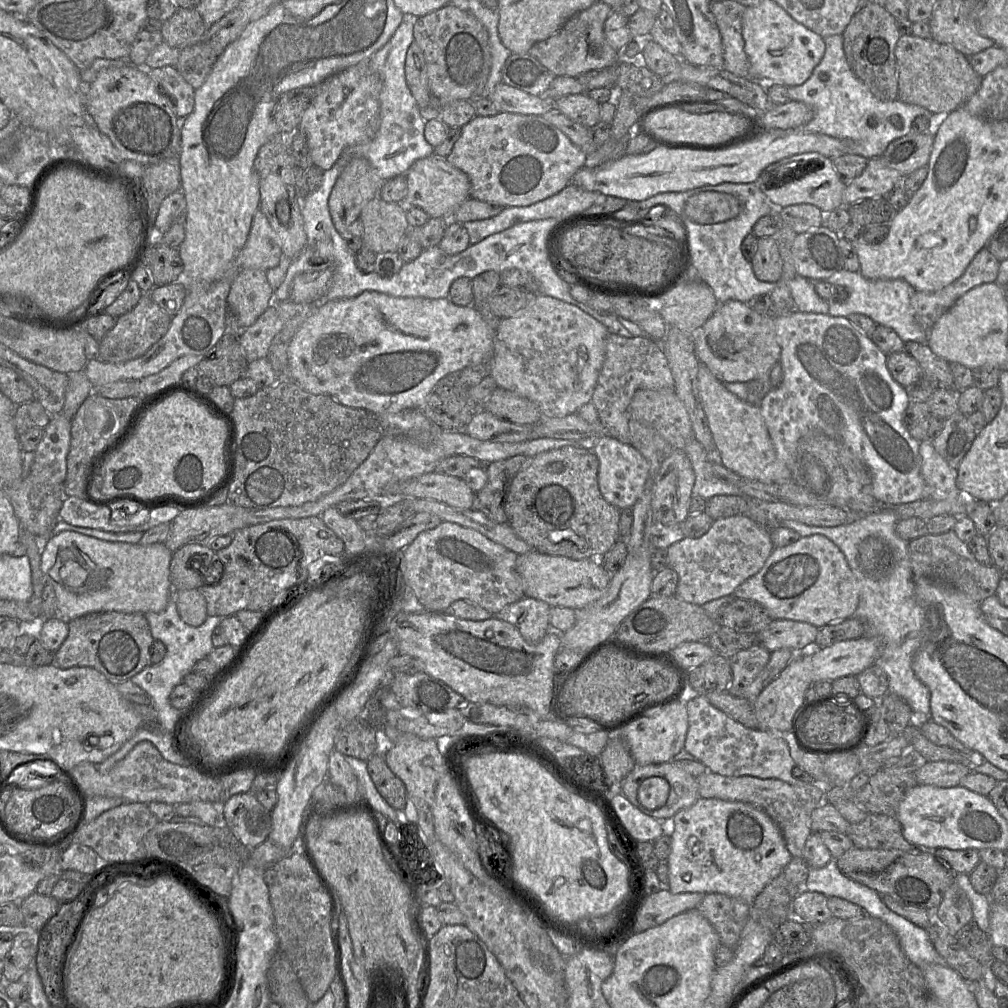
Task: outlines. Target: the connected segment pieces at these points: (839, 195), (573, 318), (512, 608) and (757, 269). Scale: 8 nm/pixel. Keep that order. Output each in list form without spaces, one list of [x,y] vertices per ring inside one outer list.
[[[825,157],[816,170],[783,182],[779,187],[760,187],[776,208],[796,204],[811,204],[823,213],[843,206],[846,185],[837,176],[832,160]]]
[[[537,295],[524,310],[501,319],[489,375],[499,388],[535,403],[543,417],[576,414],[592,400],[609,334],[604,324],[580,308],[551,296]]]
[[[530,597],[504,607],[494,617],[515,626],[529,643],[538,643],[551,629],[549,623],[551,606],[542,600]]]
[[[773,237],[758,239],[756,252],[750,263],[758,280],[777,283],[781,279],[783,262],[778,244]]]

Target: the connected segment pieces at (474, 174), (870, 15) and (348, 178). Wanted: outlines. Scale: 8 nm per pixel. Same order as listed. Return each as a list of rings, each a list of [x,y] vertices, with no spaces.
[[[499,112],[494,116],[476,115],[470,122],[462,126],[460,128],[460,135],[455,142],[451,153],[446,157],[446,160],[468,176],[470,180],[470,198],[505,208],[529,206],[562,191],[571,183],[576,172],[586,165],[587,155],[580,148],[575,146],[561,130],[546,121],[542,116]]]
[[[861,4],[844,30],[843,50],[853,73],[881,101],[899,98],[895,48],[901,36],[897,20],[878,4]]]
[[[355,157],[351,159],[345,168],[339,175],[336,184],[331,192],[329,198],[329,210],[336,230],[342,234],[346,235],[348,233],[349,226],[357,219],[359,219],[361,210],[363,207],[372,199],[379,196],[380,189],[384,183],[384,180],[375,172],[372,165],[368,160],[362,157]]]

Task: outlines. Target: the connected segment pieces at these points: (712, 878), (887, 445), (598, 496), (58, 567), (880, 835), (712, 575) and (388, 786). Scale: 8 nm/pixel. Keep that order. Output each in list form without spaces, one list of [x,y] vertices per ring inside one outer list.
[[[698,798],[692,806],[683,809],[674,815],[671,839],[672,851],[667,860],[667,864],[669,868],[668,890],[672,893],[718,893],[752,904],[754,899],[765,888],[765,886],[779,876],[784,867],[792,859],[792,855],[786,848],[783,836],[772,819],[766,813],[742,802],[725,801],[716,798]]]
[[[794,312],[775,319],[776,339],[781,347],[780,364],[783,378],[781,384],[772,388],[760,401],[758,407],[767,426],[768,433],[777,457],[792,471],[796,462],[799,442],[810,430],[821,430],[826,435],[834,438],[850,448],[870,469],[874,497],[885,506],[894,506],[912,503],[926,499],[926,484],[921,471],[921,457],[919,454],[920,442],[910,435],[904,425],[904,413],[909,406],[908,390],[897,383],[887,368],[887,356],[872,340],[857,329],[847,317],[833,317],[829,314],[815,314]]]
[[[564,446],[539,453],[511,481],[505,503],[508,524],[532,550],[540,553],[573,560],[602,557],[620,539],[620,510],[603,498],[598,486],[598,468],[595,453],[583,448]]]
[[[62,531],[47,541],[41,569],[56,595],[57,616],[66,623],[96,612],[160,613],[171,597],[172,553],[164,543],[150,545],[103,541]]]
[[[868,813],[863,821],[850,824],[845,835],[854,847],[860,849],[899,850],[913,854],[926,852],[935,855],[933,848],[914,846],[907,842],[894,816]]]
[[[746,515],[714,520],[703,536],[685,537],[667,548],[667,566],[678,576],[675,595],[699,606],[731,595],[740,584],[761,570],[774,548],[770,530]]]
[[[382,752],[375,753],[368,761],[369,775],[386,802],[397,811],[404,811],[408,793],[404,783],[387,765]]]

